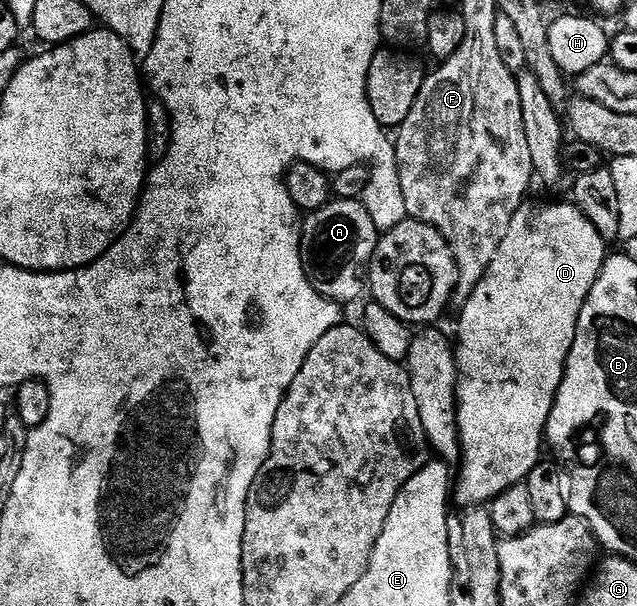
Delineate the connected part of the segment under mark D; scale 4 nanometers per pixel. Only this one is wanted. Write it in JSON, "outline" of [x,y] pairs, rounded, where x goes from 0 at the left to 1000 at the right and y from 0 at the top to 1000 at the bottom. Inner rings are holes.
{"outline":[[[826,333],[812,347],[808,358],[802,358],[802,371],[796,371],[796,384],[790,391],[790,398],[783,404],[783,411],[777,417],[765,450],[758,450],[758,464],[752,464],[752,470],[746,470],[746,483],[739,483],[736,495],[722,508],[724,528],[717,533],[717,559],[714,553],[714,584],[717,587],[717,713],[724,718],[725,756],[721,766],[724,792],[719,797],[716,792],[714,797],[714,830],[717,823],[721,838],[732,840],[772,830],[777,820],[783,820],[783,814],[802,807],[802,800],[829,790],[834,774],[843,771],[846,759],[851,756],[849,738],[852,744],[856,703],[862,693],[862,683],[868,673],[878,635],[884,629],[887,597],[893,587],[893,578],[903,563],[903,543],[909,530],[909,517],[922,497],[926,477],[931,475],[934,464],[940,457],[943,441],[950,436],[953,426],[950,408],[953,408],[951,396],[943,393],[943,388],[934,378],[934,371],[928,371],[928,365],[922,365],[922,358],[915,358],[912,347],[900,340],[898,333]]]}

